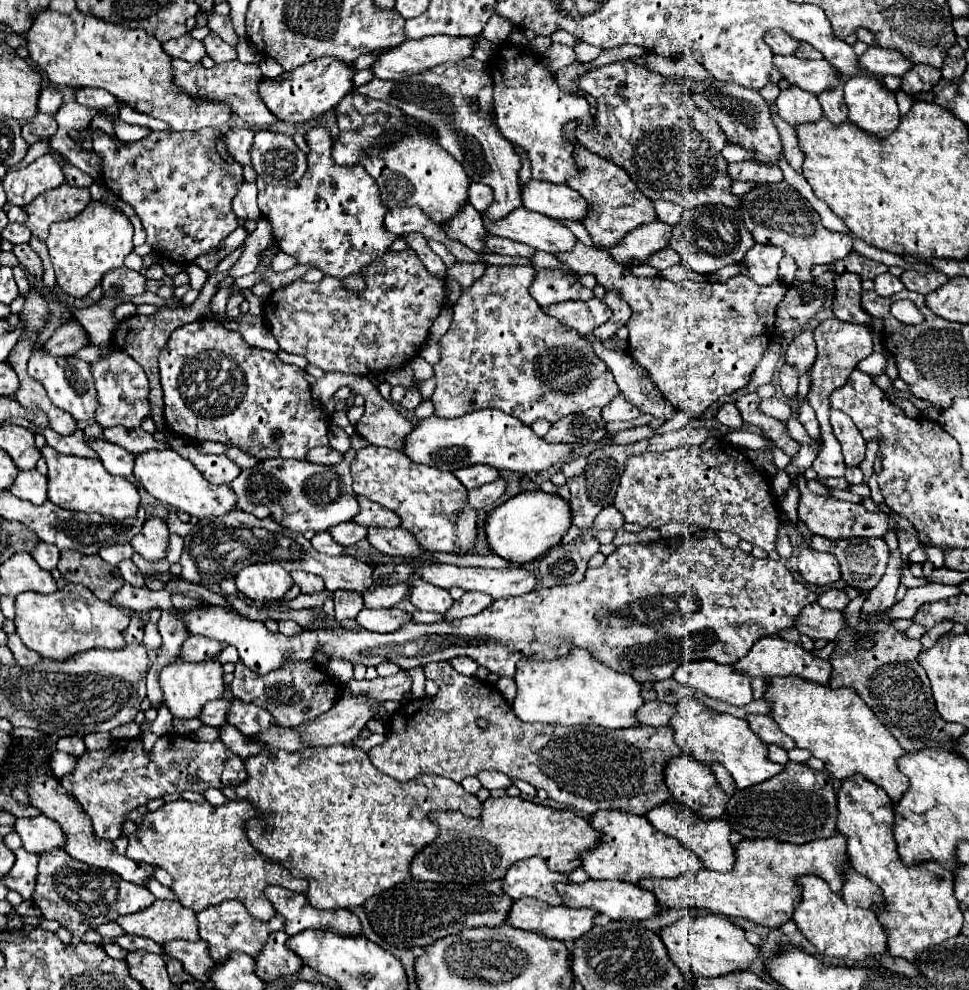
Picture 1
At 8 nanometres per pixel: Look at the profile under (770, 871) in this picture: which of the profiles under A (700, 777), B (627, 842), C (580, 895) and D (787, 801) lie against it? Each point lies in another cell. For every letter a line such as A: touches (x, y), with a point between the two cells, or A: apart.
A: apart
B: touches (670, 877)
C: touches (650, 892)
D: touches (789, 842)

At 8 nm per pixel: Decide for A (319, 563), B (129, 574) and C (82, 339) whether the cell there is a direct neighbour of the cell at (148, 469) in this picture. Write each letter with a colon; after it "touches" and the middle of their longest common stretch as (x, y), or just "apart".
A: touches (217, 516)
B: apart
C: apart

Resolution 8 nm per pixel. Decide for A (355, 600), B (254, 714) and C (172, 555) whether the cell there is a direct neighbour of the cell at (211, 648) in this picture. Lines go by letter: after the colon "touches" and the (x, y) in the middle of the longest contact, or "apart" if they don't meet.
A: apart
B: apart
C: apart

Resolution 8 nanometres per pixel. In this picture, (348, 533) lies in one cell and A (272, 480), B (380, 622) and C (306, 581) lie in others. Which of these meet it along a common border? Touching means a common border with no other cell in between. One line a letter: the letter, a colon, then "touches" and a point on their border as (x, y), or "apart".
A: touches (339, 524)
B: apart
C: apart

